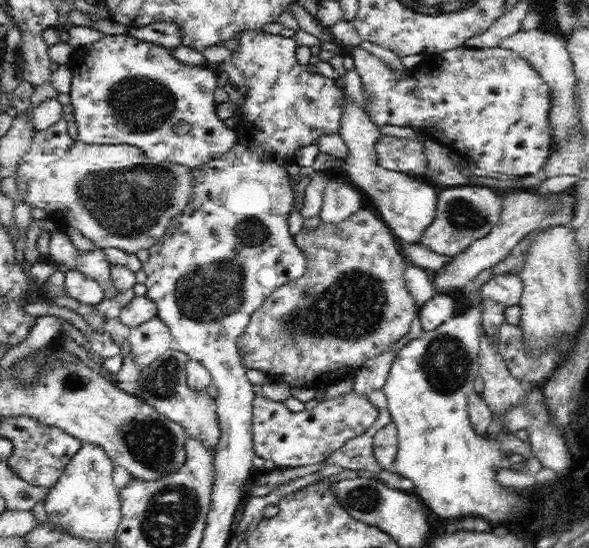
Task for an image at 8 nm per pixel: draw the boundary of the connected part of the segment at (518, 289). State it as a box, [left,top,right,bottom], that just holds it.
[479,274,524,307]

